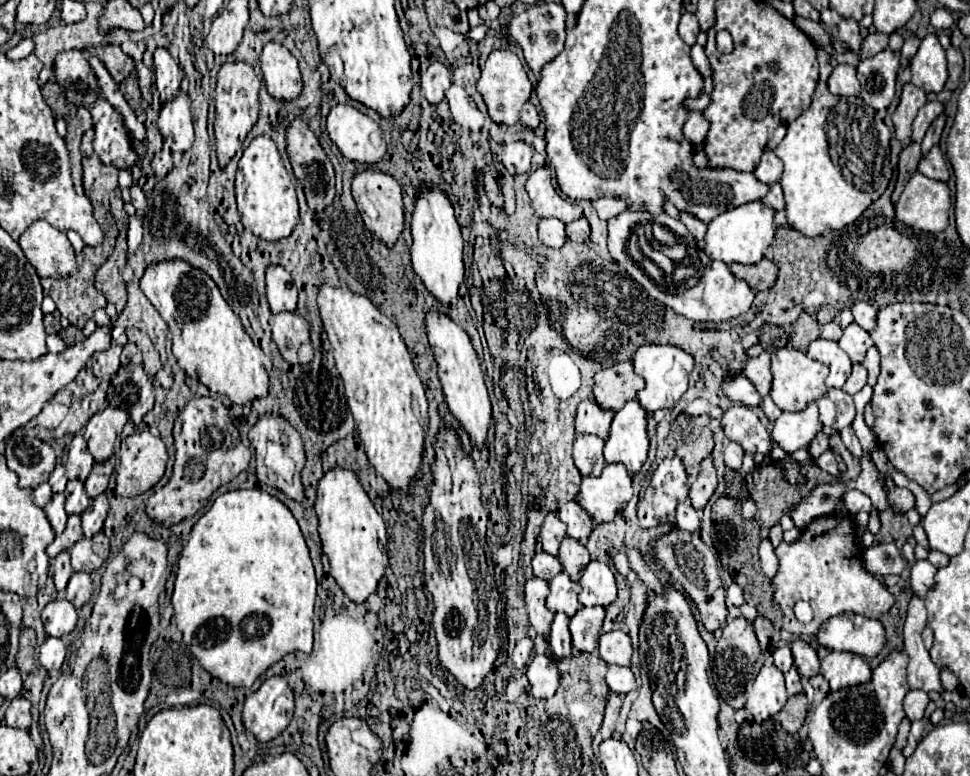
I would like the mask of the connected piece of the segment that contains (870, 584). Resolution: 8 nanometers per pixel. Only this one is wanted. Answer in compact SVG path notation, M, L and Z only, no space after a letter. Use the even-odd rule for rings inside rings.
M828 514L812 520L794 542L780 542L774 548L778 556L778 572L772 578L774 586L774 602L782 610L782 628L802 636L812 638L820 632L820 624L830 620L832 616L840 616L844 612L856 612L868 618L880 618L890 612L894 606L894 596L882 586L882 582L864 568L862 562L862 544L856 534L856 524L852 516L836 516ZM798 600L810 602L814 610L812 622L804 624L794 618L794 604Z

